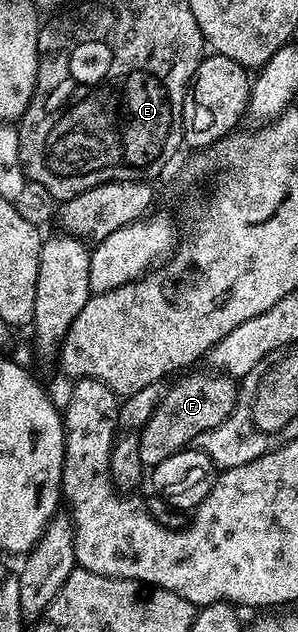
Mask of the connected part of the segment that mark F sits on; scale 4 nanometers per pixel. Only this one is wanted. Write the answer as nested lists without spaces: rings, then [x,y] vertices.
[[[220,373],[189,375],[173,388],[166,390],[161,403],[140,428],[139,457],[146,468],[152,469],[177,451],[183,451],[203,433],[213,431],[220,423],[234,414],[237,403],[237,387],[232,378]]]

